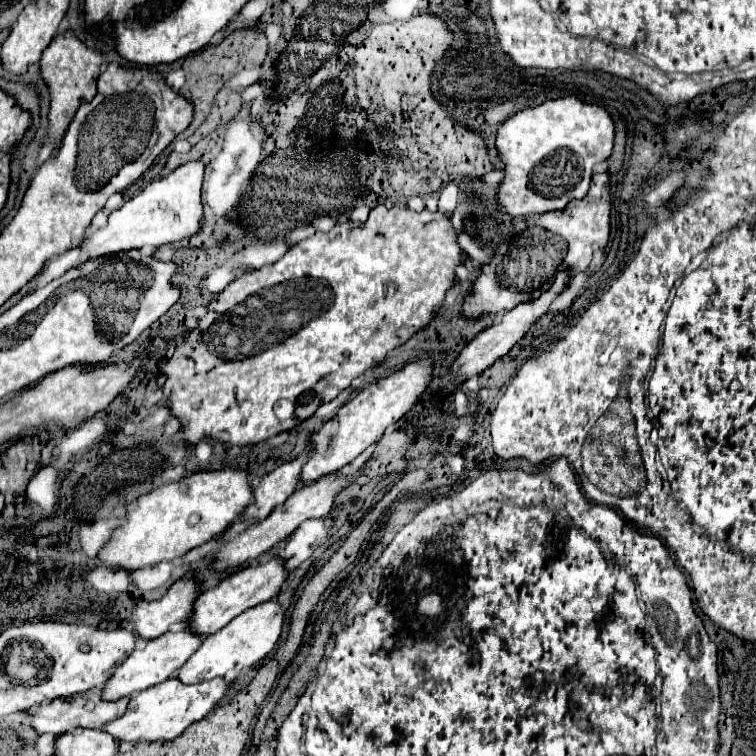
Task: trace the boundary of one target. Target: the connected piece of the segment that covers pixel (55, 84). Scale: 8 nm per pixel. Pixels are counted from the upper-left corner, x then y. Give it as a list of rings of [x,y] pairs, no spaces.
[[[62,30],[50,42],[50,46],[44,50],[38,64],[40,64],[42,80],[46,82],[48,94],[50,94],[48,136],[46,136],[46,140],[52,144],[52,148],[58,148],[60,142],[62,142],[62,136],[64,136],[72,116],[76,114],[78,106],[82,104],[82,100],[92,100],[94,94],[96,94],[96,80],[98,80],[98,74],[100,74],[102,54],[84,46],[78,38],[72,36],[72,32]]]

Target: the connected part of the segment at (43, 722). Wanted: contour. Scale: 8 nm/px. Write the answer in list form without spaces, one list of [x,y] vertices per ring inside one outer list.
[[[94,688],[88,692],[76,694],[72,698],[58,698],[58,700],[52,700],[50,704],[40,704],[38,708],[30,708],[28,714],[32,716],[30,726],[38,734],[48,732],[48,734],[60,736],[72,728],[102,728],[106,722],[118,718],[126,710],[126,704],[128,704],[128,698],[116,700],[116,702],[104,702],[104,700],[100,700],[100,690]]]

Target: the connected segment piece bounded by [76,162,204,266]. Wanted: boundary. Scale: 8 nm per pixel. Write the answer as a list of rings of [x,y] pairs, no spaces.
[[[186,162],[168,176],[150,182],[138,196],[128,200],[122,208],[110,212],[106,226],[98,228],[92,236],[86,236],[82,240],[80,244],[82,256],[76,262],[76,266],[82,266],[86,260],[116,256],[132,248],[142,248],[142,246],[158,248],[194,236],[200,230],[200,220],[202,220],[202,200],[200,200],[202,178],[204,178],[204,164]]]

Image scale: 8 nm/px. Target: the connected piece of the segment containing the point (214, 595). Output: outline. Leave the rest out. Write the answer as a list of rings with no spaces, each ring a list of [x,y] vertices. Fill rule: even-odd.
[[[272,558],[270,562],[258,564],[256,568],[248,566],[248,568],[242,568],[238,572],[226,576],[218,586],[210,588],[210,590],[206,590],[198,596],[198,600],[194,602],[194,612],[192,612],[190,620],[186,622],[188,630],[192,634],[196,632],[198,636],[210,636],[212,632],[218,632],[232,618],[236,618],[240,612],[244,612],[248,608],[254,608],[256,604],[272,600],[280,592],[280,588],[286,582],[288,574],[290,572],[284,568],[284,562],[278,560],[278,558]]]

